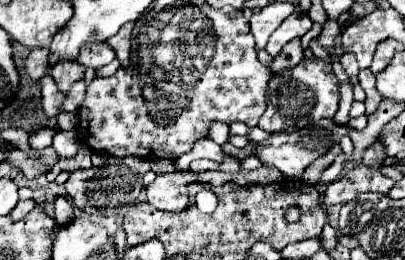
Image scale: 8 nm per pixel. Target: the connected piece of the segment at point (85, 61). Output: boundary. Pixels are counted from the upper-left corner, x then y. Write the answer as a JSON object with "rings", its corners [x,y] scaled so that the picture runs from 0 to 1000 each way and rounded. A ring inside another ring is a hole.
{"rings":[[[212,169],[198,192],[193,238],[212,262],[247,262],[272,246],[281,223],[286,215],[277,208],[277,185],[267,169]]]}

